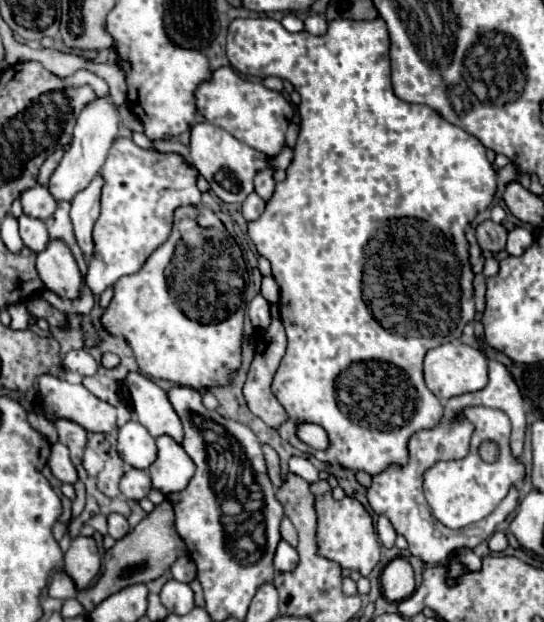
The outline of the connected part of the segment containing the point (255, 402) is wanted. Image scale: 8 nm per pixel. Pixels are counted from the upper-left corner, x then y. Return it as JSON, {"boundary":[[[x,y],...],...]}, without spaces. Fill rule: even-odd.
{"boundary":[[[278,304],[271,305],[271,323],[267,331],[263,331],[257,339],[257,345],[255,345],[255,359],[251,363],[251,369],[247,373],[247,381],[243,385],[243,395],[247,399],[247,405],[249,409],[261,417],[269,427],[273,429],[279,429],[281,423],[287,421],[287,411],[283,409],[283,405],[277,401],[277,397],[271,393],[271,381],[273,381],[273,375],[285,355],[285,349],[287,349],[287,337],[285,337],[285,329],[281,325],[281,317],[279,315]]]}

